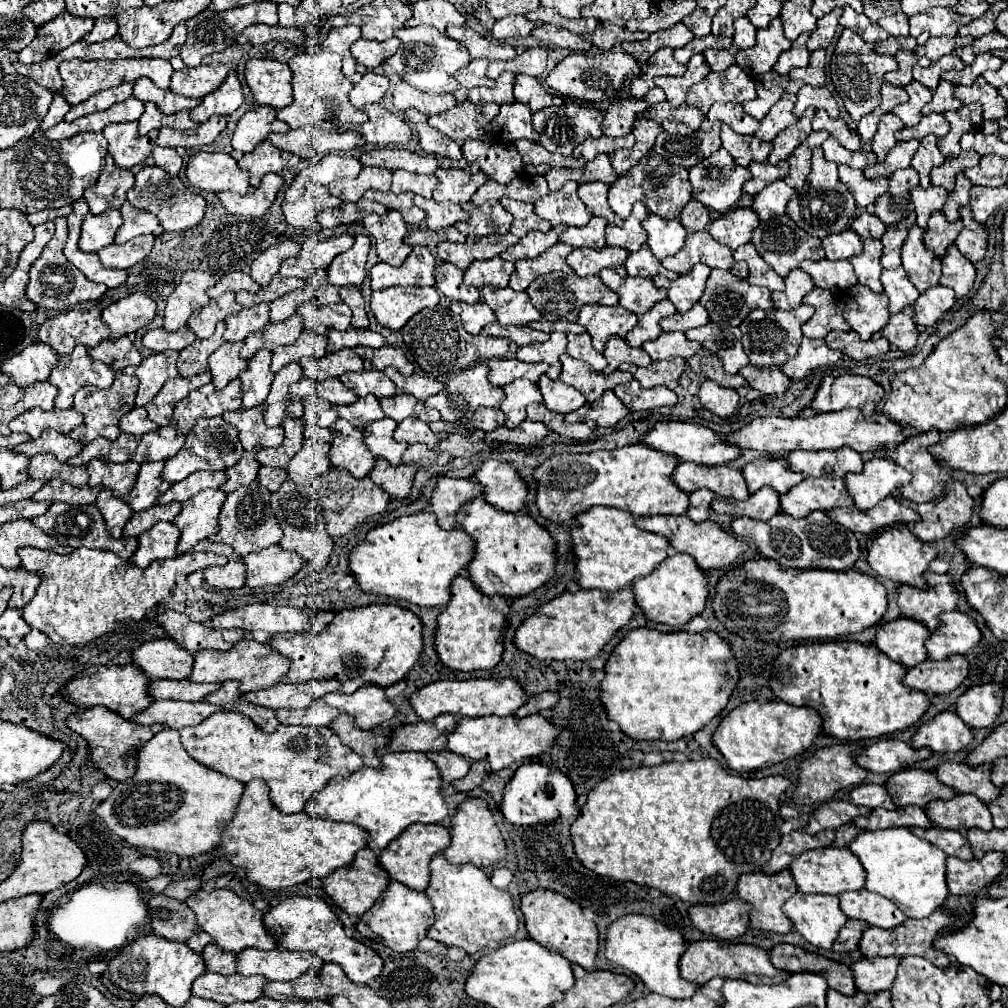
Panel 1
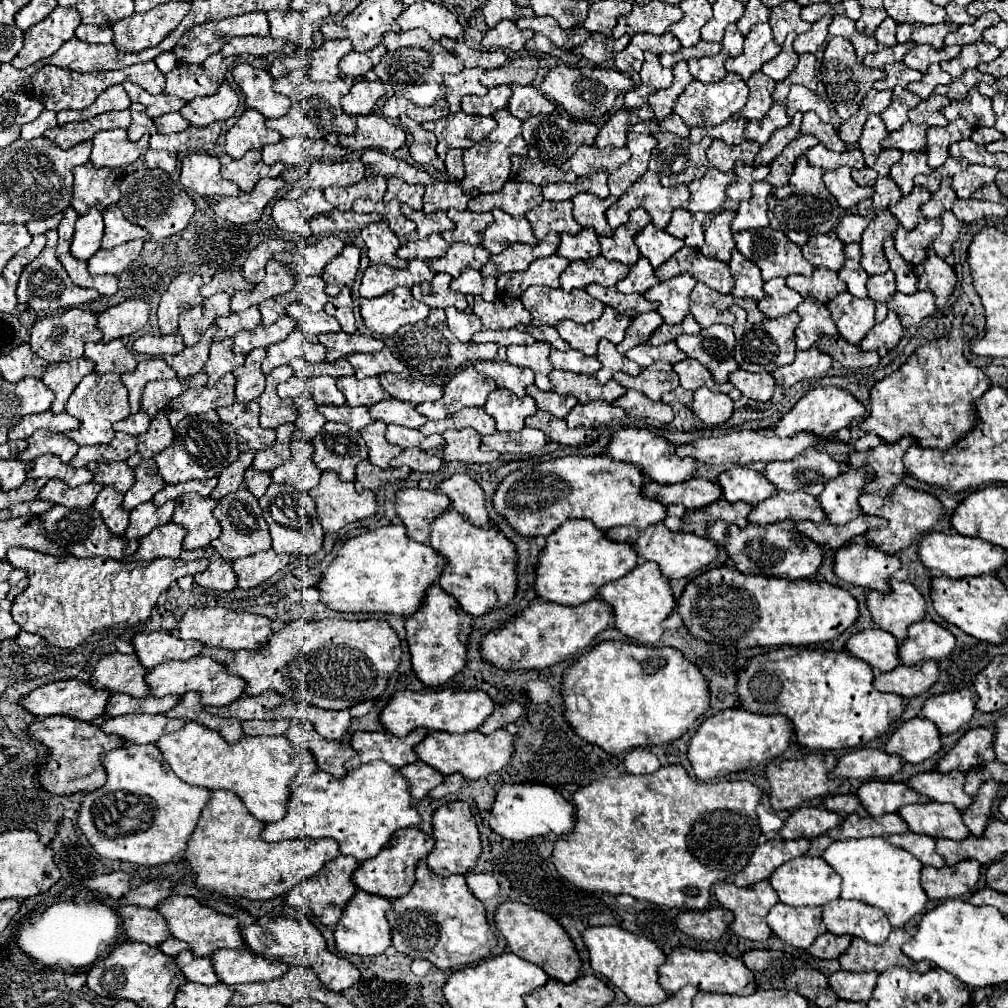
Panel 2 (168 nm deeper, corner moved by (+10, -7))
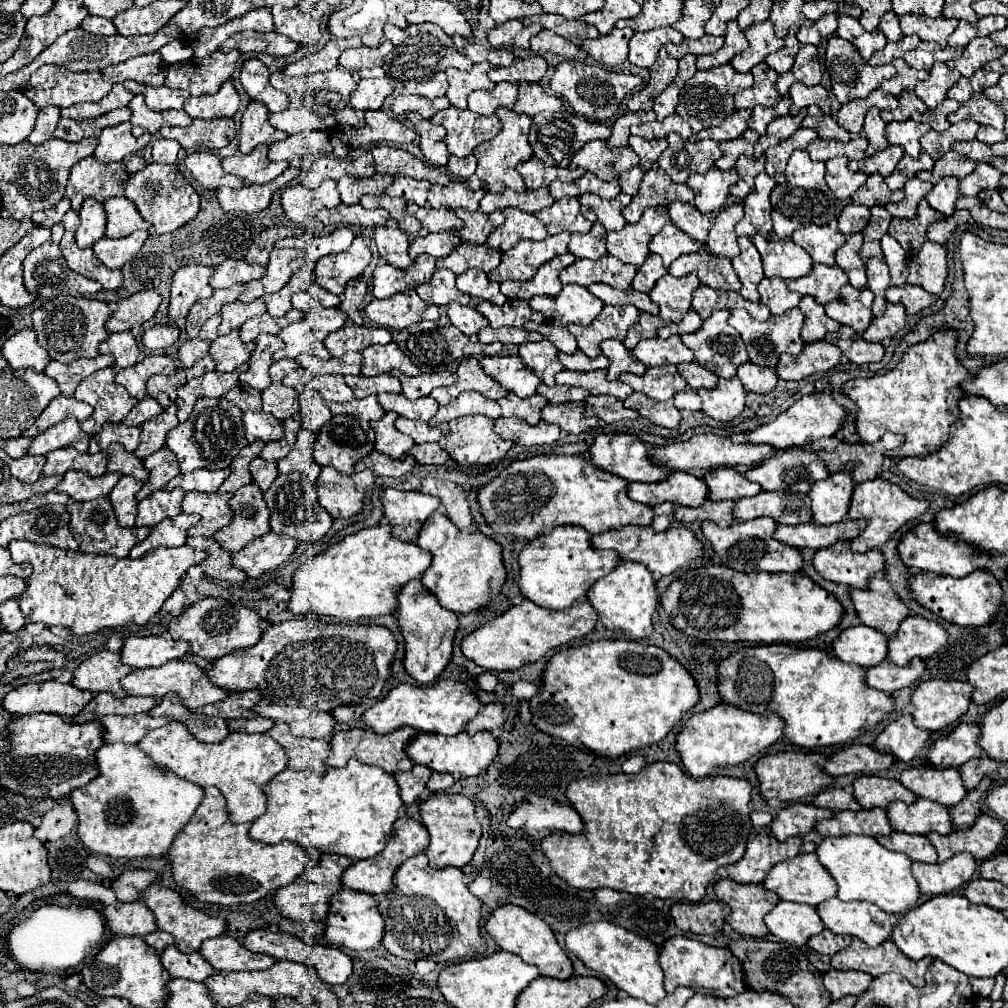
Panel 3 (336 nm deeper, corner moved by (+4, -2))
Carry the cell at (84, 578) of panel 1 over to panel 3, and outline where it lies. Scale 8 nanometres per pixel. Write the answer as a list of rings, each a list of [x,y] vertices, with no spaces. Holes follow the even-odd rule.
[[[12,541],[8,549],[14,563],[30,563],[34,569],[26,591],[20,595],[22,615],[32,623],[44,623],[48,627],[62,625],[78,637],[126,623],[146,625],[178,587],[188,567],[206,559],[206,553],[194,551],[188,545],[180,549],[158,547],[140,559],[88,555],[48,545],[32,545],[30,541]]]

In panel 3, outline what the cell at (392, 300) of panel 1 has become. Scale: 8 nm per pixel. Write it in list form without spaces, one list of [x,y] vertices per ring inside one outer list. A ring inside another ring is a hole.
[[[406,289],[400,291],[388,299],[372,299],[366,307],[364,313],[368,315],[368,319],[380,327],[386,329],[406,329],[414,323],[420,323],[424,319],[438,319],[438,307],[434,313],[434,307],[424,303],[414,289]]]

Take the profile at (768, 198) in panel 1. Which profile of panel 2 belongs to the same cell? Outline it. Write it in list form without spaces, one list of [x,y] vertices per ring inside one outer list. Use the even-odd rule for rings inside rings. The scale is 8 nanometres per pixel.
[[[766,180],[752,184],[752,198],[746,202],[740,202],[736,210],[736,218],[732,220],[732,232],[744,232],[744,230],[756,230],[768,226],[768,204],[766,198],[772,192],[772,186]]]

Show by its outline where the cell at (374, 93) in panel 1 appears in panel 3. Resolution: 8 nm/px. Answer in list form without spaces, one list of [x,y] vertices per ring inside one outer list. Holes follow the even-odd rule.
[[[378,77],[378,79],[360,79],[356,91],[352,91],[350,103],[358,111],[366,109],[380,109],[384,99],[394,91],[390,85],[388,77]]]

